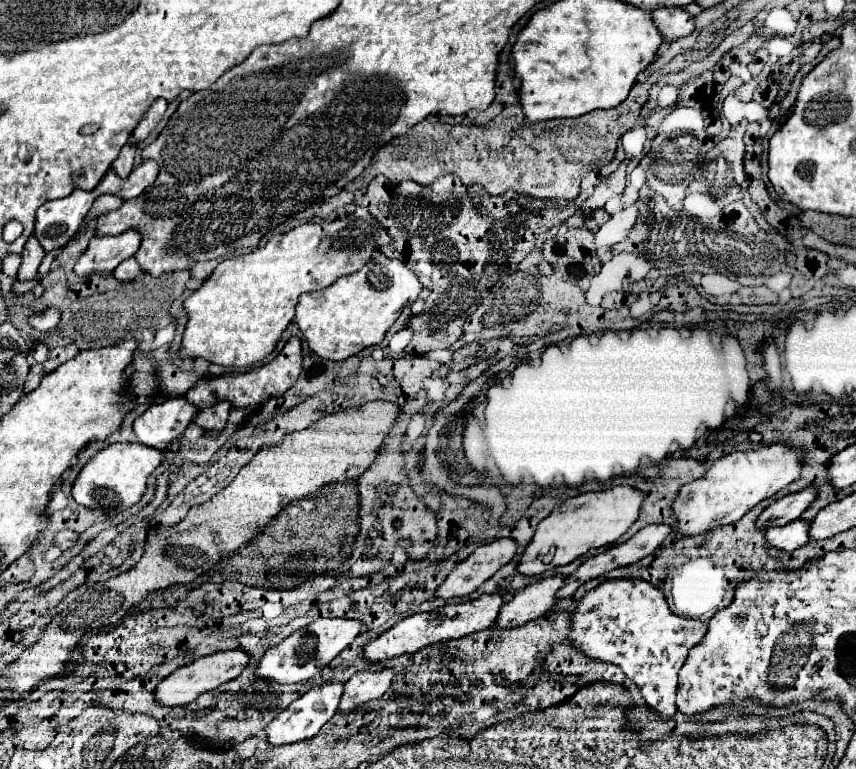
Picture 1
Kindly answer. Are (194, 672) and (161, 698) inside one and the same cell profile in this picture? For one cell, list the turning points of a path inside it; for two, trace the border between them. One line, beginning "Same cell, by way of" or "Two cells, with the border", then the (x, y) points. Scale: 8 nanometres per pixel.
Same cell, by way of (198, 675)

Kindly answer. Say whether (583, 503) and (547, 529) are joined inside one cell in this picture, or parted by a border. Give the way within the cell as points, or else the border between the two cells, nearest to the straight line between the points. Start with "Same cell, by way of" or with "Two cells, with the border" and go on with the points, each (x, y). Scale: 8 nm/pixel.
Same cell, by way of (569, 515)

